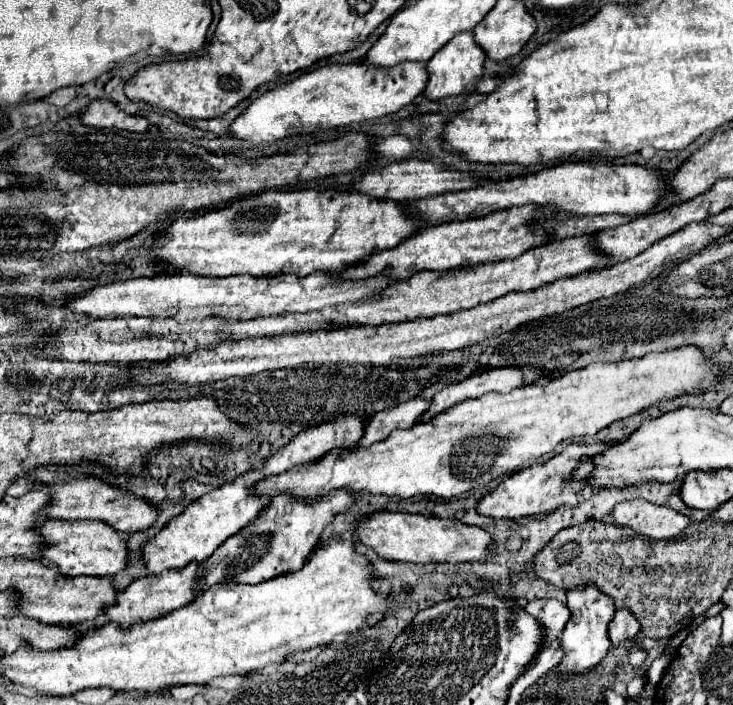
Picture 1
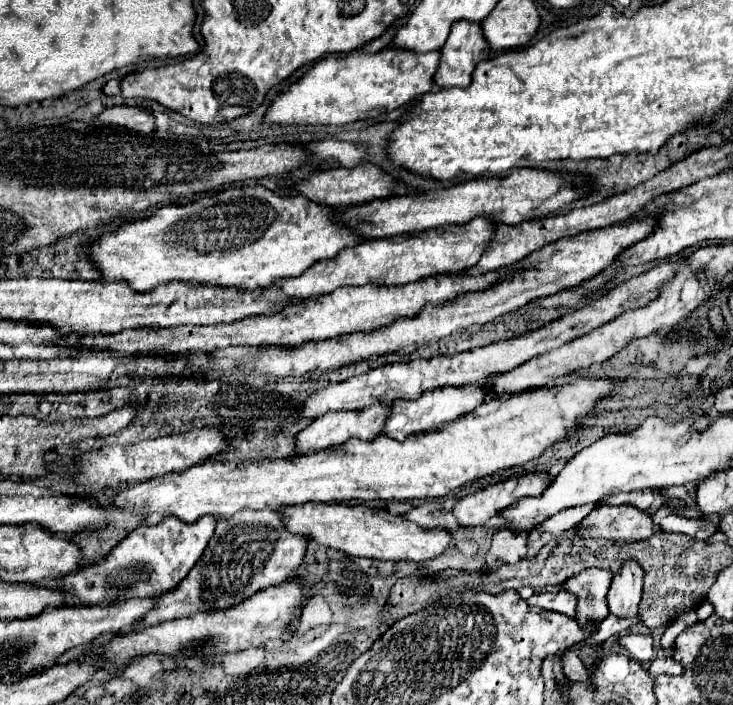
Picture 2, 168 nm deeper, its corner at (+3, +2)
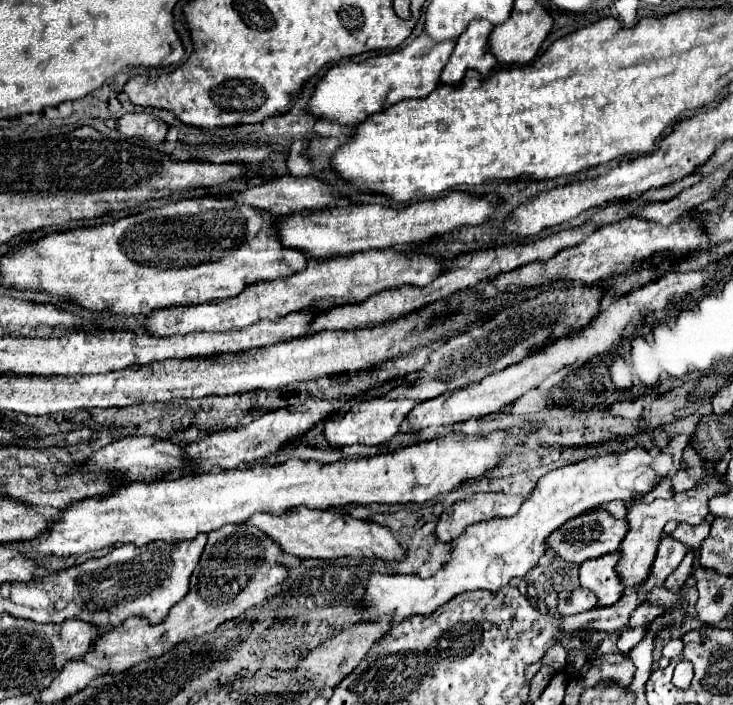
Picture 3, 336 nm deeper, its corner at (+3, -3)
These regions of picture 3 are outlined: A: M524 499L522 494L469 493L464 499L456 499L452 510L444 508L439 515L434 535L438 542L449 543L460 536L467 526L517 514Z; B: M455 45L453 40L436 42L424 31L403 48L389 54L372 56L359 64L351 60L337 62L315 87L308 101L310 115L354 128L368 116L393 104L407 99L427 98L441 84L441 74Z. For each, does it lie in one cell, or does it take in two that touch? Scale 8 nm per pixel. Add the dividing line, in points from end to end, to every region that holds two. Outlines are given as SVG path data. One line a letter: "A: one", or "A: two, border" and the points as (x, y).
A: one
B: one

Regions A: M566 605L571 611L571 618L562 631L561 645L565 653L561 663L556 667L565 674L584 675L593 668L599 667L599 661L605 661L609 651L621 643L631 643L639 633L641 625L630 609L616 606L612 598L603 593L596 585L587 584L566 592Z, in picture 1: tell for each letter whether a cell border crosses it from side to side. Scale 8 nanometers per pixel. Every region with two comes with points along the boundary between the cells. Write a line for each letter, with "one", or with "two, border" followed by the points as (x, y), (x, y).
A: two, border (617, 607), (607, 625), (607, 633), (613, 648)

